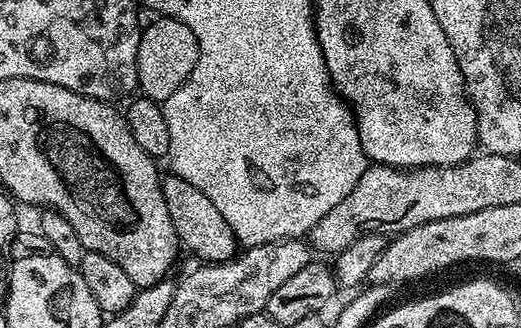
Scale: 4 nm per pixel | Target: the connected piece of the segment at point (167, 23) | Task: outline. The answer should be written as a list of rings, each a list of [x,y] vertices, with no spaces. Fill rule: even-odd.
[[[162,16],[154,19],[142,27],[139,35],[139,47],[137,48],[137,76],[139,77],[138,89],[142,97],[151,98],[153,101],[162,104],[189,80],[193,68],[197,64],[199,45],[197,36],[181,24],[176,18],[165,18]]]

